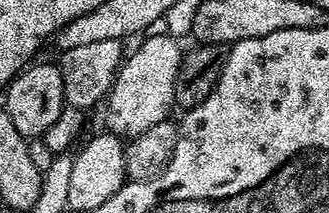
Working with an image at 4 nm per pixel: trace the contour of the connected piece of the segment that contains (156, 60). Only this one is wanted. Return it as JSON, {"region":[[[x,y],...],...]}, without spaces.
{"region":[[[166,32],[147,38],[135,51],[124,57],[119,75],[105,99],[107,106],[107,126],[110,133],[124,140],[136,138],[141,132],[149,132],[153,124],[168,121],[170,110],[175,106],[175,85],[179,75],[179,65],[183,63],[184,47]]]}

